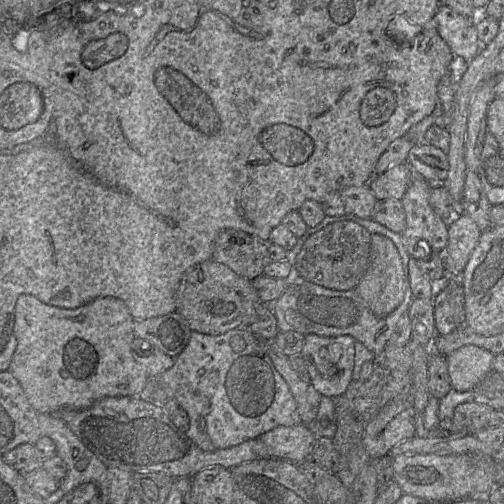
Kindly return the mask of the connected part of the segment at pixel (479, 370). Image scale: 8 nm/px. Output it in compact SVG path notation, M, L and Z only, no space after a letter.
M465 345L448 356L452 388L459 392L474 390L493 371L495 355L475 345Z

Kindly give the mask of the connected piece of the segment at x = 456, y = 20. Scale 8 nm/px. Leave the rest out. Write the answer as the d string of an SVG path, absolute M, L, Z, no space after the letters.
M439 6L434 16L435 26L454 58L470 62L480 52L481 45L475 26L477 19L464 17L447 6Z

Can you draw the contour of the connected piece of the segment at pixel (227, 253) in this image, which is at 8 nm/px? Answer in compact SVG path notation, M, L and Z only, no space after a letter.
M225 229L215 240L212 259L252 281L271 262L268 243L241 230Z

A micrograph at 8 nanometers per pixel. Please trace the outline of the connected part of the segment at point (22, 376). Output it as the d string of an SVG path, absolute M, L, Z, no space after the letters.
M21 294L15 305L13 335L17 347L9 371L19 381L37 413L82 410L104 397L139 396L148 375L132 355L134 318L125 302L113 296L98 297L75 309L48 305L31 294Z

